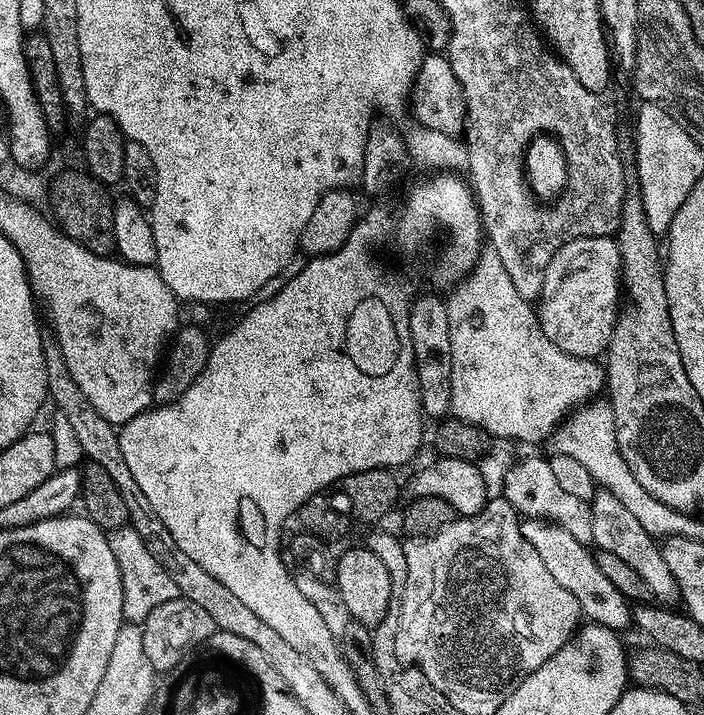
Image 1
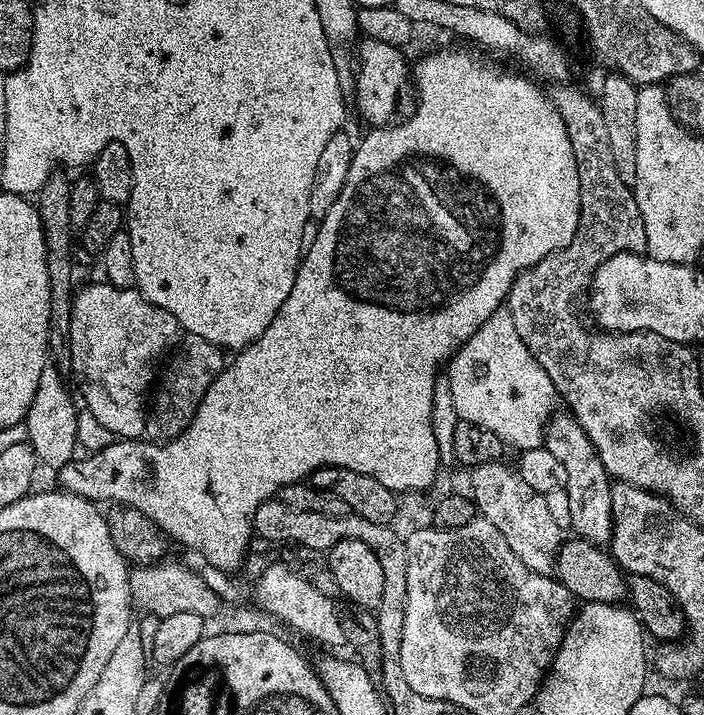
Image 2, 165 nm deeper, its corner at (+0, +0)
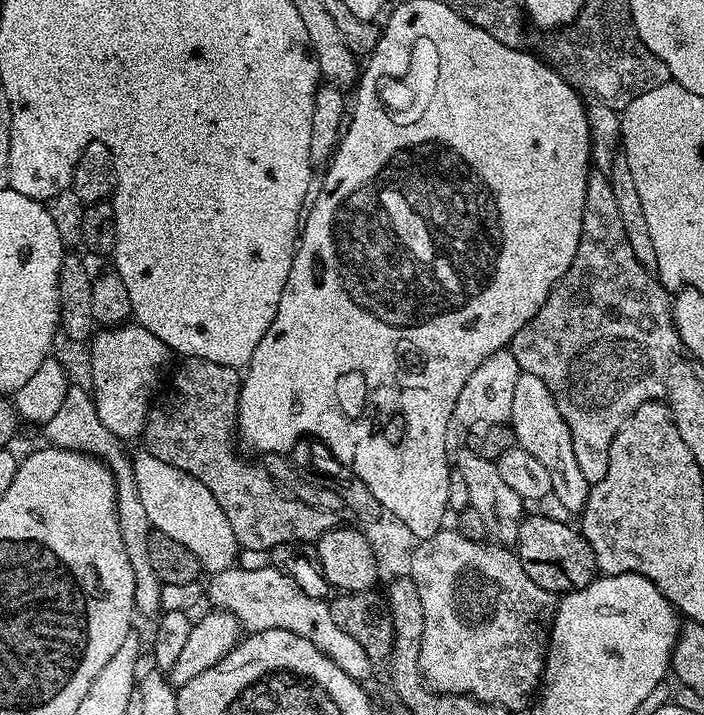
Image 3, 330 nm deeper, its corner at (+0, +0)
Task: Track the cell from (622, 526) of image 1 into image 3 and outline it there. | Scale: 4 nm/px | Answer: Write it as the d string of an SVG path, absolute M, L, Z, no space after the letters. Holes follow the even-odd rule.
M521 372L518 383L514 385L514 406L510 421L519 448L526 454L534 454L542 466L550 473L552 492L566 506L570 514L583 512L588 497L589 482L578 467L578 458L574 458L574 442L570 438L570 426L558 414L558 406L546 390L546 382L529 372Z

